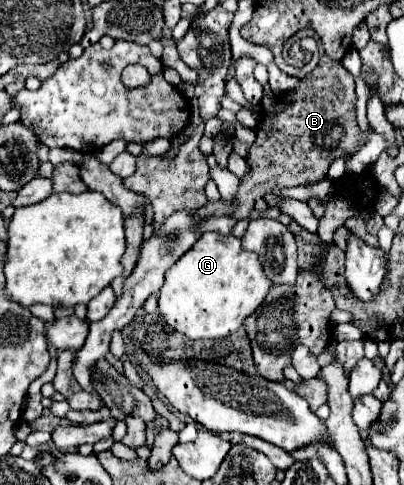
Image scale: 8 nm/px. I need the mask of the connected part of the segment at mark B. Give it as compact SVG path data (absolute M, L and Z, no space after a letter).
M319 49L321 59L319 65L301 79L301 83L295 89L289 89L281 95L275 97L275 111L273 113L265 113L261 117L261 121L257 123L255 131L257 131L257 139L249 149L249 175L245 175L241 179L239 185L239 193L235 195L233 201L209 201L207 205L203 205L201 209L195 211L195 217L209 217L209 215L229 215L233 219L247 219L253 203L257 197L265 197L265 193L273 191L275 185L279 187L297 187L297 185L307 185L307 183L317 183L327 175L329 165L347 153L357 153L361 149L359 143L359 127L355 121L355 81L353 75L343 67L341 61L335 61L331 57L327 57L323 53L323 49Z

